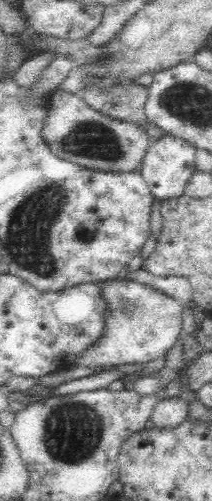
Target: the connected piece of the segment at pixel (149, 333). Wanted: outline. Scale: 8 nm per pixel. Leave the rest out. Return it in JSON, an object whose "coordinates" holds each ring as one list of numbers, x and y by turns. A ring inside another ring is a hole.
{"coordinates":[[137,282,109,283,103,294,111,306,111,315,105,323,105,335,81,355,80,367,99,367,125,363,146,364,166,355,182,333,183,306,175,299]]}

